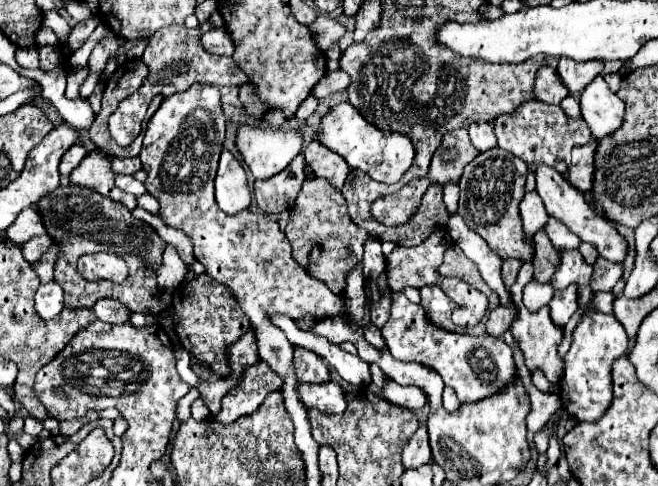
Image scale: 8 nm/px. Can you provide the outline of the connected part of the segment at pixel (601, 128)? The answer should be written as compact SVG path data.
M598 75L580 97L582 117L588 123L592 137L600 139L616 131L624 119L624 103L610 91L602 75Z

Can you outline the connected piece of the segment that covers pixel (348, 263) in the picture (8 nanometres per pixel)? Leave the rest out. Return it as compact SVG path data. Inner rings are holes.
M308 179L302 187L302 191L298 193L296 205L292 209L290 215L290 223L286 227L286 237L292 245L292 255L294 259L306 267L308 265L308 251L312 247L312 243L320 243L320 247L324 247L320 263L316 263L316 267L310 267L308 273L314 275L316 279L324 281L334 293L344 293L344 275L348 271L348 267L352 267L352 263L360 263L360 251L364 245L364 239L368 237L368 231L360 227L356 227L350 219L350 215L346 213L346 203L342 193L332 191L332 187L328 187L328 183L324 183L324 179Z

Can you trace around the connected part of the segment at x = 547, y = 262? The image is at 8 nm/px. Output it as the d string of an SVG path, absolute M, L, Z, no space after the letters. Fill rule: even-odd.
M544 229L534 235L534 279L538 283L550 283L552 275L560 267L562 249L554 247Z

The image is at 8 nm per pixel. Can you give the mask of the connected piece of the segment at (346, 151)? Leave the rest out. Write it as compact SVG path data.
M340 103L332 107L320 119L320 129L316 133L316 139L330 151L338 153L350 167L360 169L368 173L372 179L388 185L396 183L404 175L404 171L412 165L412 159L414 159L414 147L406 135L384 133L372 127L350 103Z

